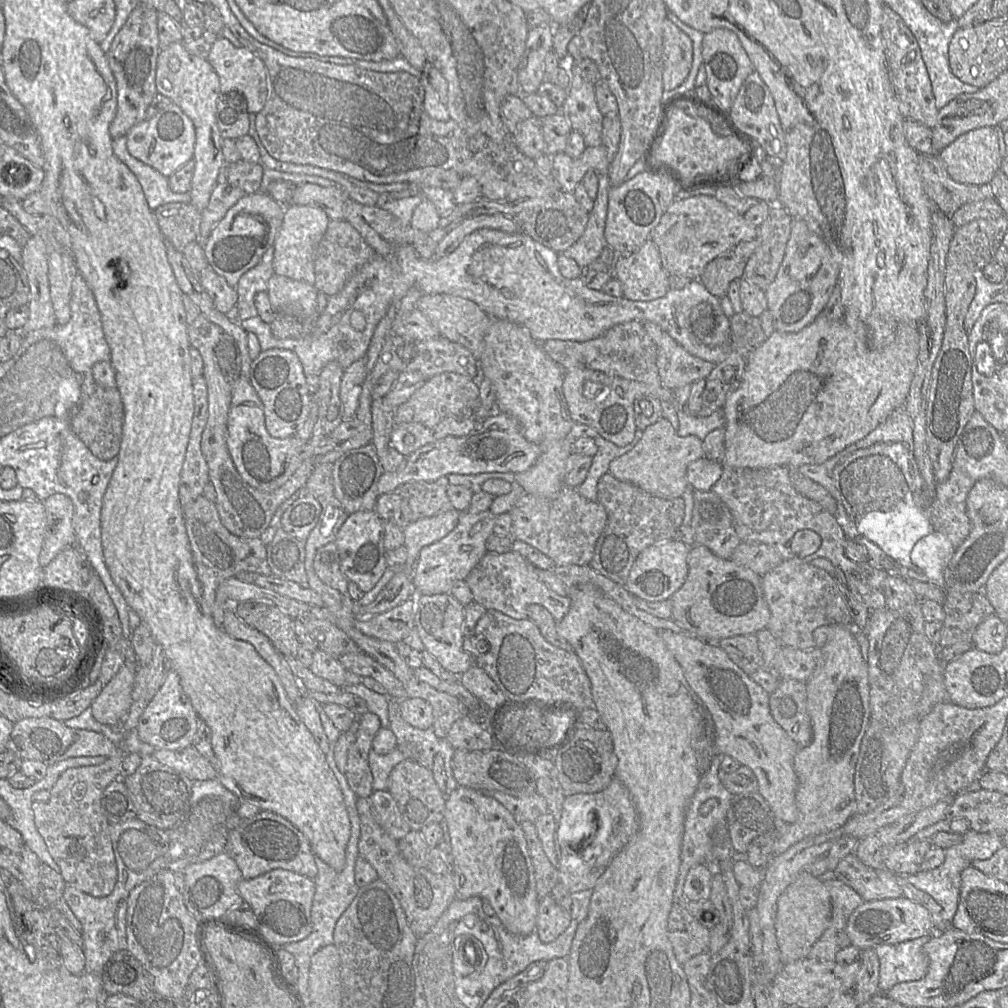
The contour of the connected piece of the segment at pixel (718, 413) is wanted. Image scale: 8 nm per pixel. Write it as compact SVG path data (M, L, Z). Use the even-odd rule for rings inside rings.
M678 407L677 416L679 420L677 435L680 437L696 436L701 440L704 440L711 431L724 427L726 421L722 408L716 409L708 416L701 417Z

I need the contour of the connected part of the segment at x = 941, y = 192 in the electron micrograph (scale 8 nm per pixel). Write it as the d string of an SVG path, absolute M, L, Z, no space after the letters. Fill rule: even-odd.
M919 153L918 168L923 188L933 206L949 217L964 204L995 198L989 183L972 185L954 181L937 154Z

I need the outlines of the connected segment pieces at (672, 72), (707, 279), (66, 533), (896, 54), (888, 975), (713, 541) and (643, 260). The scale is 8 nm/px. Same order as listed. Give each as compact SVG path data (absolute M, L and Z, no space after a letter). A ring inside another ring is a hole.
M669 19L663 21L663 73L665 91L680 86L692 65L693 47L688 35Z
M757 238L738 243L709 262L698 280L713 296L725 296L730 282L743 278L746 263L758 246Z
M54 494L43 504L47 521L39 563L45 568L65 547L76 544L76 536L72 526L74 504L68 496Z
M884 4L882 11L881 30L886 65L901 114L905 119L915 120L932 129L936 124L939 110L935 105L931 82L918 42L896 12Z
M930 936L905 942L877 945L874 947L879 959L879 991L885 994L902 982L922 979L929 967L924 945Z
M693 489L693 516L690 526L695 532L696 544L707 547L712 553L722 559L729 559L735 548L741 543L728 506L713 491Z
M650 238L636 252L617 257L612 272L628 300L652 301L669 290L669 274L663 269L659 250Z

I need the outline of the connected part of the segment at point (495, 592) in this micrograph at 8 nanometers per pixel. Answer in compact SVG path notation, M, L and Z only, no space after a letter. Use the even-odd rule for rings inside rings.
M514 551L503 554L487 552L465 581L475 602L487 610L497 610L516 620L527 619L528 606L538 604L546 608L558 622L568 613L571 605L571 599L568 596L560 596L550 590L544 582L539 580L536 567Z

